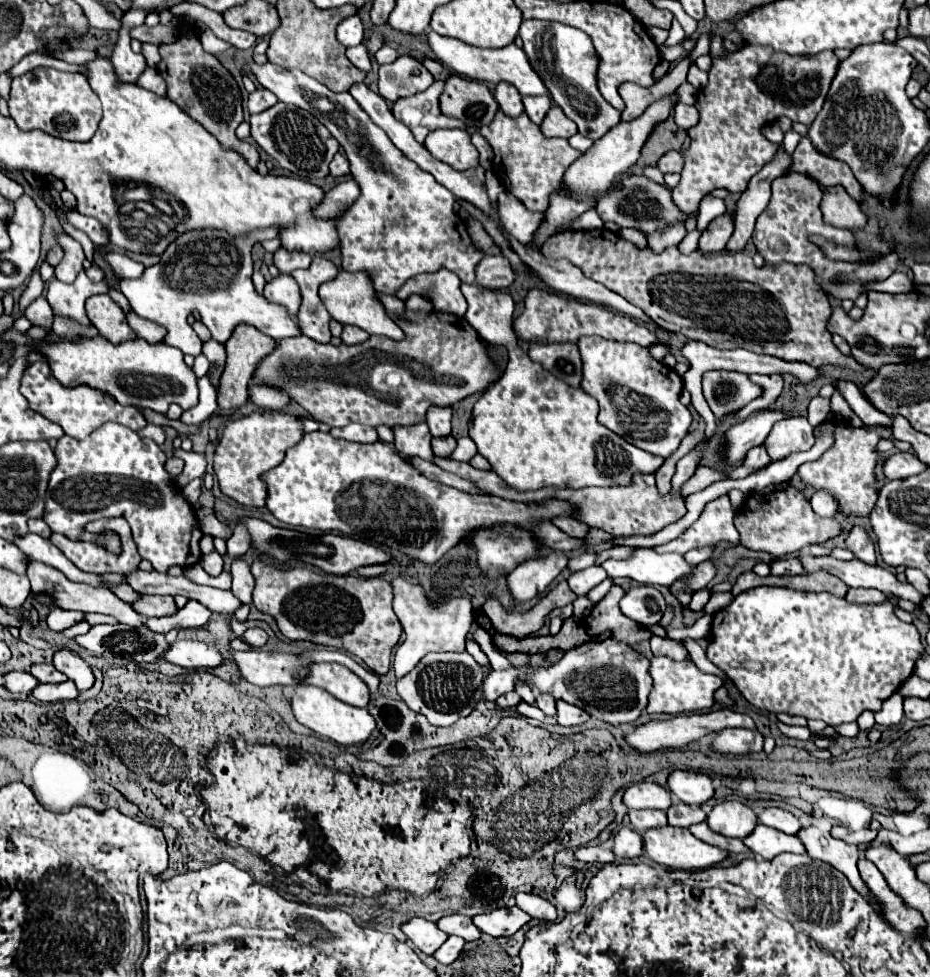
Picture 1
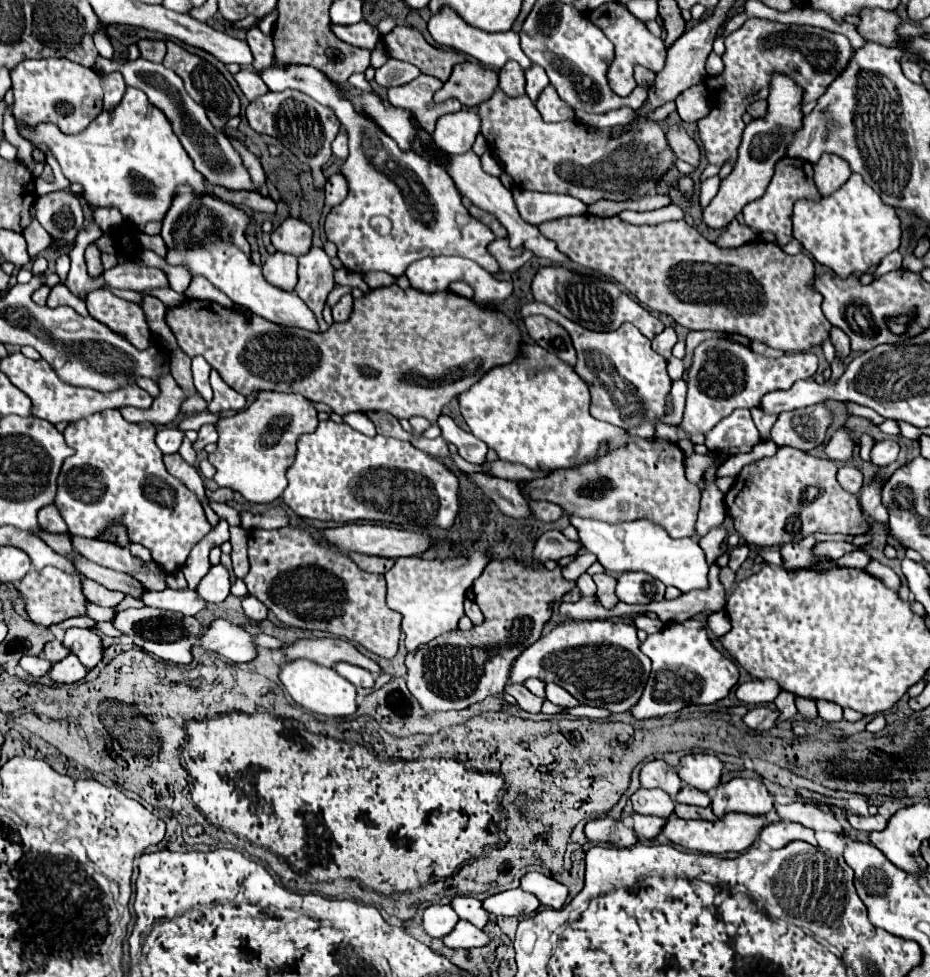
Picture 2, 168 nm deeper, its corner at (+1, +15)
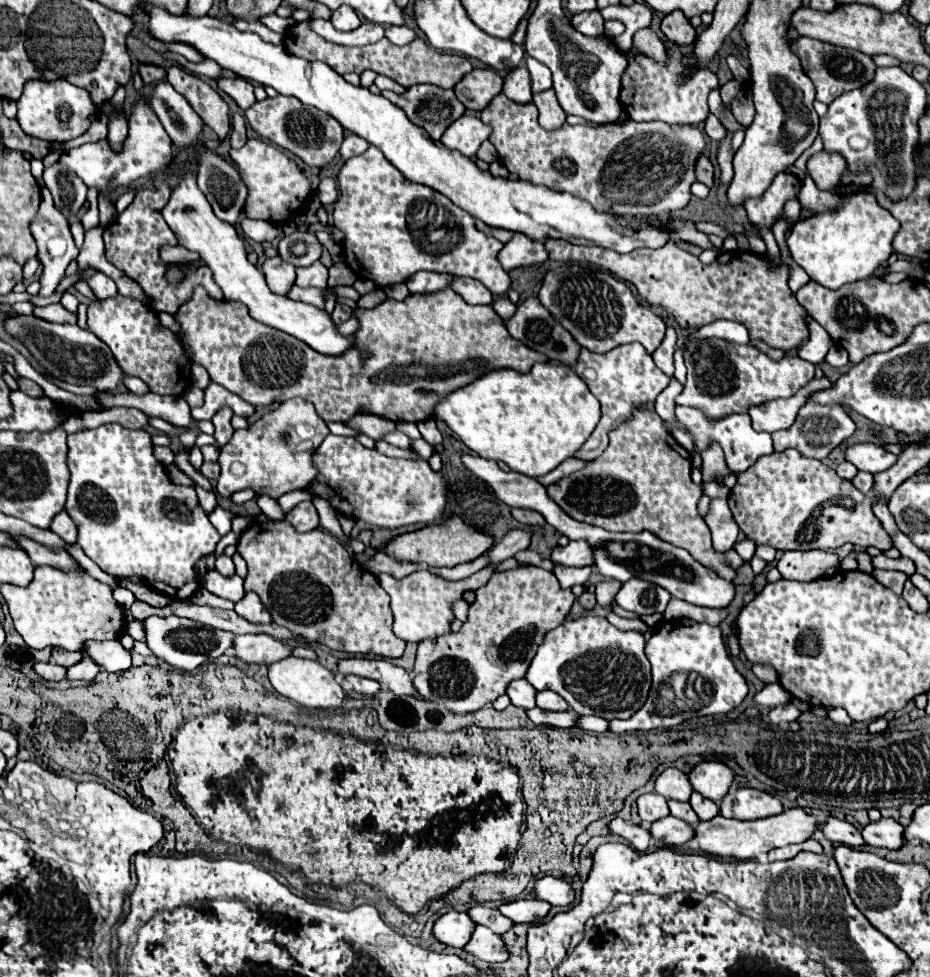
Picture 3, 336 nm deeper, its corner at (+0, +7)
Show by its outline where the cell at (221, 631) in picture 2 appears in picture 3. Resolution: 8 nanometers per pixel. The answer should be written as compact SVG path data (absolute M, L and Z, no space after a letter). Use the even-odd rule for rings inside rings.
M243 634L235 638L235 652L237 658L249 664L273 664L289 658L293 654L293 646L267 634Z

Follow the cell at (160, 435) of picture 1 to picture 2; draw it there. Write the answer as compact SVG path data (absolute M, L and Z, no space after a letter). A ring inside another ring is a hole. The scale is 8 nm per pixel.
M162 376L158 381L160 396L154 398L148 410L138 408L122 408L122 416L128 422L152 422L156 426L166 426L176 420L186 394L172 376Z

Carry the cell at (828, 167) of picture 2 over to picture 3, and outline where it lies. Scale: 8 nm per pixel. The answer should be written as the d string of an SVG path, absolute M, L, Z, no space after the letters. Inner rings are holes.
M825 150L813 154L807 162L807 172L819 190L833 190L839 184L845 168L847 164L843 156L839 156L837 152L825 152Z

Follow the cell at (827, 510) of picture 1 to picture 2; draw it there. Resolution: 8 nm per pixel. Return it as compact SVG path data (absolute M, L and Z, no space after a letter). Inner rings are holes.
M842 466L838 470L838 484L840 484L842 490L858 494L860 486L862 486L862 474L860 474L860 470L852 468L852 466Z

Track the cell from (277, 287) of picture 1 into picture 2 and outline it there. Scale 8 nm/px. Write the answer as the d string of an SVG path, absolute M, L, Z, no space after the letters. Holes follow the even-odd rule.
M276 252L268 256L268 260L262 264L262 272L270 284L292 292L298 280L298 258Z

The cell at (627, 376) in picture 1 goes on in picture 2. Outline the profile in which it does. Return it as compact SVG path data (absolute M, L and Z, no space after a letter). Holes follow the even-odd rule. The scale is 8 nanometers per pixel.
M542 302L524 304L522 316L530 314L542 314L568 330L578 352L578 362L574 368L578 376L590 386L592 416L620 428L634 428L636 424L652 422L656 428L654 438L664 438L670 442L678 440L678 426L666 424L662 420L662 416L668 412L668 394L672 388L672 380L666 372L666 360L652 350L652 340L642 336L634 324L622 324L614 332L592 332L574 324Z

